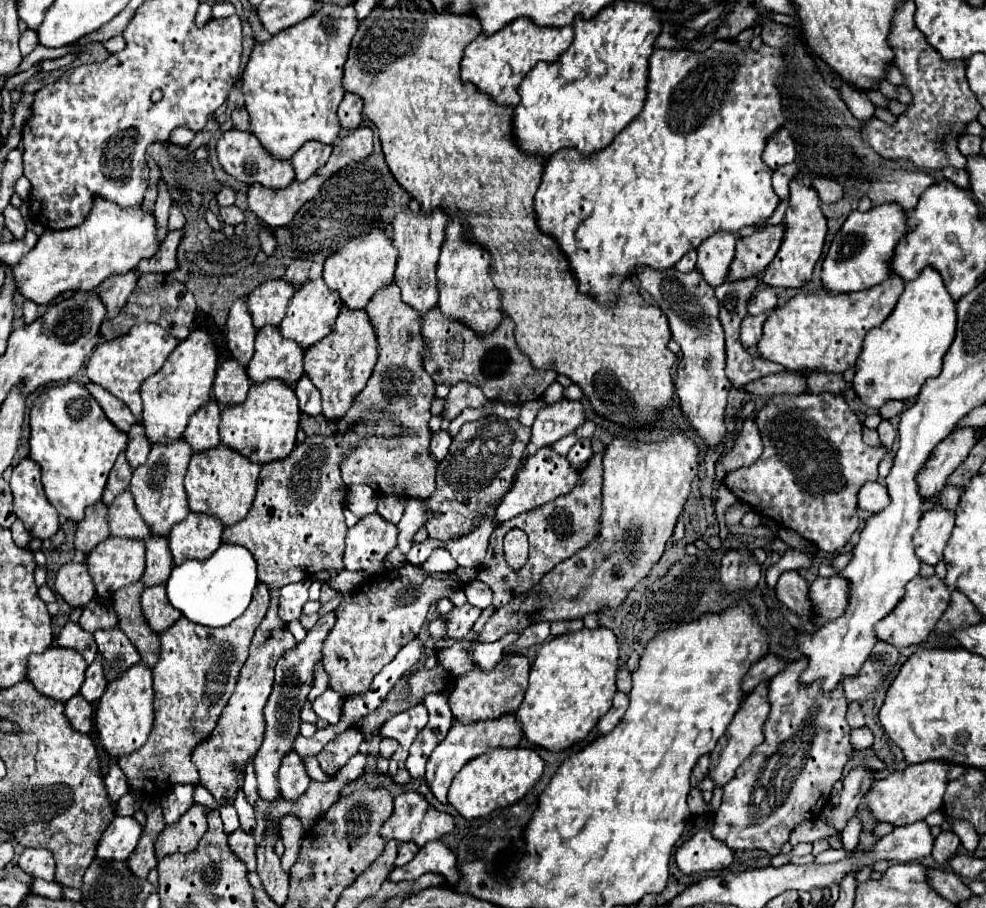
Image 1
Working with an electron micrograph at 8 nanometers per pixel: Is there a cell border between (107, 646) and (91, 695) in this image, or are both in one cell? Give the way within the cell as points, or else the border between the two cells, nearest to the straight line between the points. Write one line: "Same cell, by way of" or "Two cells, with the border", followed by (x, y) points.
Two cells, with the border (97, 655), (101, 656), (102, 665), (104, 669), (104, 678), (107, 683)

